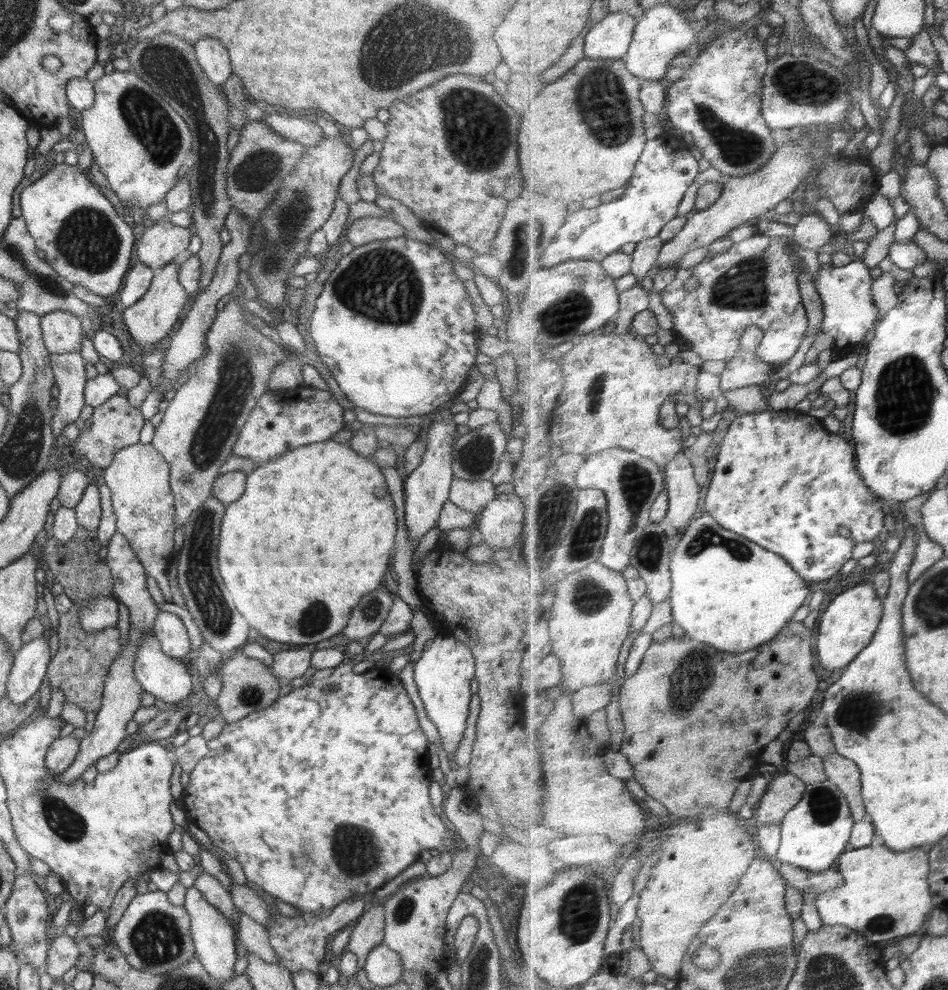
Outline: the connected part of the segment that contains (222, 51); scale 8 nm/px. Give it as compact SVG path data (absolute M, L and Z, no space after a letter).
M202 38L193 44L198 64L214 84L222 87L231 77L228 51L216 38Z

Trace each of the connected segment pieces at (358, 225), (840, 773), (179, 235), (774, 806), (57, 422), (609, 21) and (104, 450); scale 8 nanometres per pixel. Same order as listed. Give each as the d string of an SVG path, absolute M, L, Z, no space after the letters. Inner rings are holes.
M364 217L354 220L347 228L347 240L354 247L384 240L405 237L405 229L400 223L388 217Z
M838 753L824 756L829 780L840 787L846 794L856 822L869 817L867 801L863 795L862 772L854 760Z
M166 219L149 223L136 246L140 262L155 270L181 260L187 255L192 233L192 229L181 228Z
M796 773L777 774L757 805L756 819L764 824L782 824L788 813L806 795L808 784Z
M80 352L48 355L55 382L59 389L58 405L52 415L51 429L55 440L67 424L78 420L85 405L86 369Z
M620 12L611 13L605 20L590 27L586 33L587 58L624 59L634 41L638 22L636 16Z
M114 395L100 406L93 408L90 427L80 432L73 446L80 458L86 458L94 468L106 469L113 462L114 456L122 449L139 443L141 430L145 424L139 407L132 406L126 396Z

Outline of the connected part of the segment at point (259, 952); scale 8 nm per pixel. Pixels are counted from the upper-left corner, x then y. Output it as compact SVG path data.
M242 913L240 922L238 922L238 931L236 933L240 945L247 949L248 953L253 953L261 960L270 964L278 964L279 955L270 945L270 940L266 928L257 924L252 918Z

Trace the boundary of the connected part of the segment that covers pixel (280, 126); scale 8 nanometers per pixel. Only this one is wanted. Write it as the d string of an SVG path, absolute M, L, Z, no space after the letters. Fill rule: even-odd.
M270 112L261 118L268 128L272 128L278 136L298 142L304 147L312 147L316 145L324 133L318 123L310 120L297 118L295 115L287 113Z

